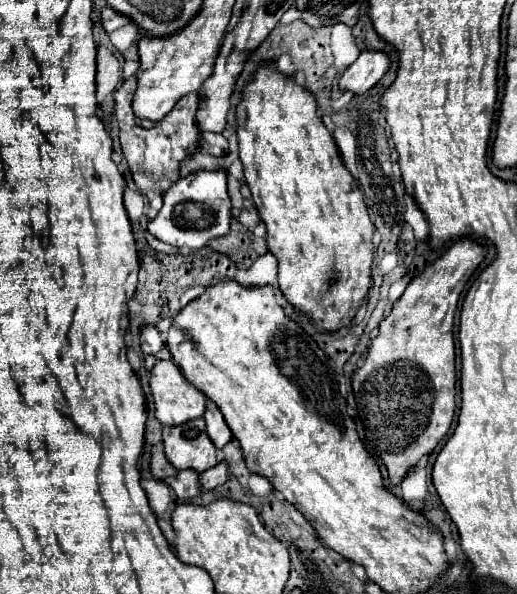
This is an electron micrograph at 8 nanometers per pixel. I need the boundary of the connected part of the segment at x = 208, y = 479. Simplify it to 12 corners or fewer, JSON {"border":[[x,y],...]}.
{"border":[[217,463],[199,475],[201,489],[223,485],[229,475],[227,463]]}

